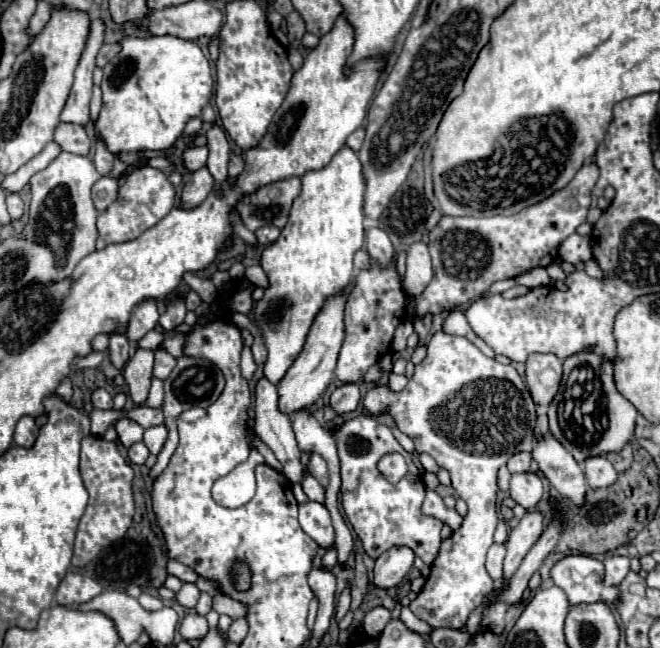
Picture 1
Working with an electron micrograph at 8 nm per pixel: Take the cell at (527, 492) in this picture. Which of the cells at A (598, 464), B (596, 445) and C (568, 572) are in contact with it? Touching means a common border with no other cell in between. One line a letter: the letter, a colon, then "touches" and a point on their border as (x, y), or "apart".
A: apart
B: apart
C: apart

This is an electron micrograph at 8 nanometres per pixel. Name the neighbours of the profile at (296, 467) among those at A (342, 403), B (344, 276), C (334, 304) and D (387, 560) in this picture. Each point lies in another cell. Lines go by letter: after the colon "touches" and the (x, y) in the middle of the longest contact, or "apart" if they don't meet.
A: apart
B: touches (270, 381)
C: touches (278, 405)
D: apart

